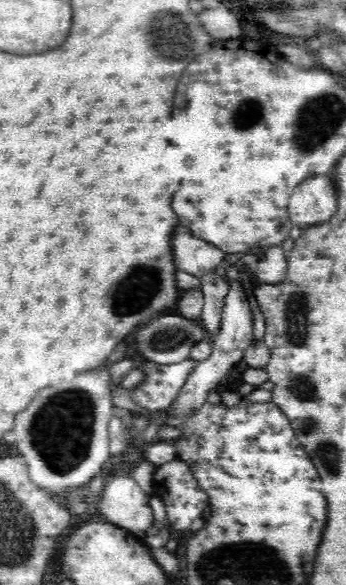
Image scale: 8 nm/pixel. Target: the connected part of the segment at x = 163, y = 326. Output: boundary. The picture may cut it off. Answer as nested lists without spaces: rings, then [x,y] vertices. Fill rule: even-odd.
[[[171,314],[160,316],[140,328],[133,336],[133,346],[150,362],[179,364],[190,358],[195,342],[208,339],[199,320]]]

